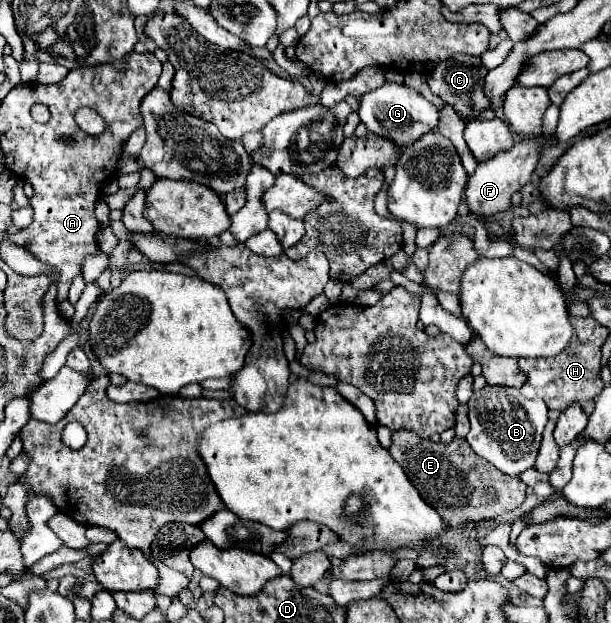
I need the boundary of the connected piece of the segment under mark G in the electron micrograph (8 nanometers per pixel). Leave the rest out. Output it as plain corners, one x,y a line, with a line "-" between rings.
384,83
376,91
362,95
358,115
370,133
378,137
390,137
394,145
404,147
438,127
438,111
434,109
434,105
428,99
424,99
418,91
400,83

